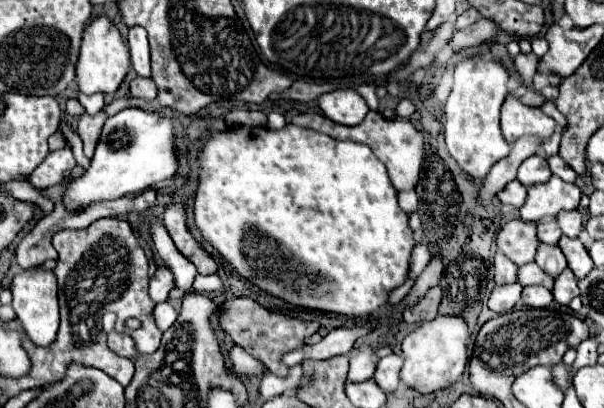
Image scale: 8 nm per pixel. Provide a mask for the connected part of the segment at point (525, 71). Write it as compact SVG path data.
M535 53L517 55L515 57L515 67L517 67L517 73L521 75L521 79L525 81L525 85L535 89L533 87L533 75L537 73L537 57L535 57Z

